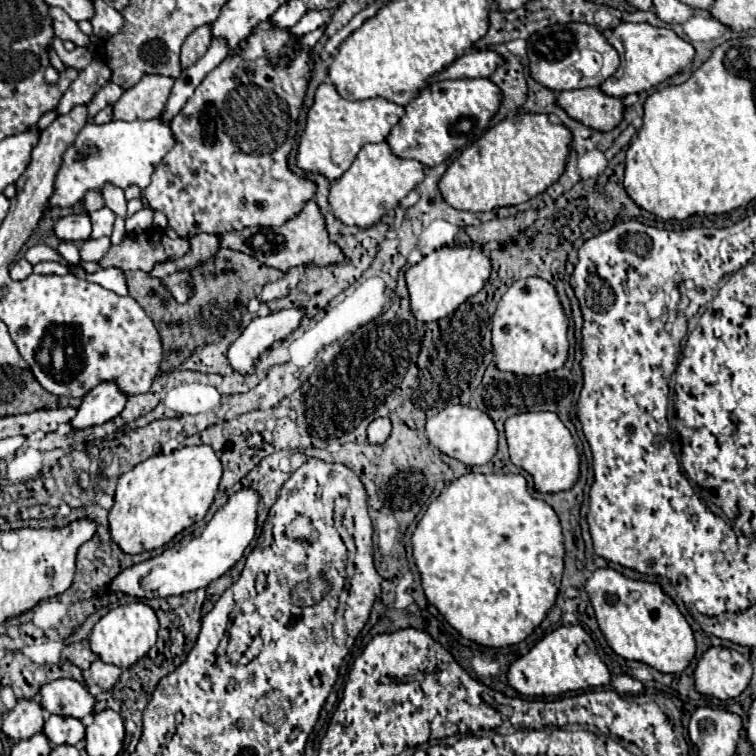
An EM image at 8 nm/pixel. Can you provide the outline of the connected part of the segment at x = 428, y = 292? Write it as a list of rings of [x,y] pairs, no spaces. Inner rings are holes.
[[[443,246],[427,254],[419,264],[411,266],[405,274],[411,296],[411,310],[417,320],[433,322],[441,320],[459,308],[467,298],[475,296],[491,276],[491,258],[481,246]]]

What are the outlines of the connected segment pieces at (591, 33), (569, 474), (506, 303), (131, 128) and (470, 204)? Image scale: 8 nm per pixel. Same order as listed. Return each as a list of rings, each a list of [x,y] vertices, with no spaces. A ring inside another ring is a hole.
[[[569,22],[569,24],[553,24],[547,26],[545,30],[537,32],[535,36],[529,38],[527,42],[527,56],[529,56],[529,66],[531,66],[531,76],[555,90],[555,92],[563,92],[563,90],[573,90],[573,88],[589,88],[589,86],[601,86],[617,68],[619,68],[619,54],[617,50],[607,42],[607,38],[591,24],[583,24],[583,22]],[[581,48],[595,48],[601,56],[603,56],[603,66],[599,70],[597,76],[593,78],[585,78],[577,68],[575,62],[579,60],[579,52]]]
[[[525,412],[505,422],[511,462],[527,470],[539,492],[563,492],[579,480],[579,452],[569,428],[555,412]]]
[[[543,278],[517,280],[499,300],[491,320],[497,368],[523,376],[537,376],[559,370],[569,356],[567,330],[567,316],[553,284]]]
[[[159,118],[135,122],[119,120],[103,126],[89,122],[79,132],[73,146],[63,154],[63,164],[55,180],[55,192],[49,200],[45,214],[53,206],[67,208],[71,204],[77,204],[85,198],[87,190],[103,190],[105,182],[111,182],[119,188],[137,184],[141,190],[145,190],[151,180],[151,172],[155,170],[155,164],[159,164],[159,160],[171,150],[171,144],[175,144],[171,128],[163,124]]]
[[[517,114],[489,128],[477,142],[467,146],[463,154],[443,174],[439,190],[443,198],[457,210],[487,212],[501,206],[517,206],[545,192],[553,182],[561,178],[567,166],[569,150],[571,150],[571,132],[567,126],[553,124],[547,114]]]

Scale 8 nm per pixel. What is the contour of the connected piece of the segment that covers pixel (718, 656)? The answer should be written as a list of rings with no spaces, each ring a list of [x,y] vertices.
[[[709,648],[695,668],[695,688],[719,700],[737,698],[753,674],[751,662],[737,650]]]

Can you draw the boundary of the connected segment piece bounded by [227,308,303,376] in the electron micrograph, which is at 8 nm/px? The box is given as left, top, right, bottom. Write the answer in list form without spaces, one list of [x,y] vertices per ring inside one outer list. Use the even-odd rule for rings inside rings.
[[[281,310],[265,318],[253,318],[241,336],[231,344],[227,360],[231,368],[243,376],[253,374],[257,358],[275,342],[285,340],[301,322],[303,310]]]

